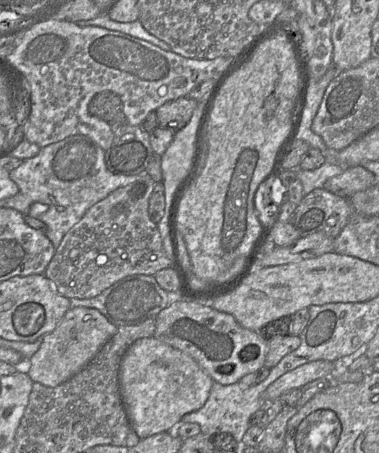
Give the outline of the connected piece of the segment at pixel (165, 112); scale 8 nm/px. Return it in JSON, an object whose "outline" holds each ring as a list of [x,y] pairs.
{"outline":[[[189,97],[164,103],[155,110],[159,126],[177,132],[189,122],[197,104],[197,100]]]}

